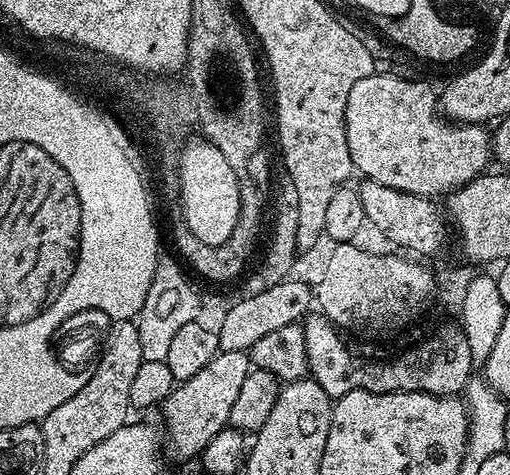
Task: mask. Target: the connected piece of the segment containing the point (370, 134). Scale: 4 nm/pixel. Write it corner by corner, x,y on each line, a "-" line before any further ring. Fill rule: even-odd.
372,72
367,77
361,77
351,87
351,91
347,95
347,111
345,112
345,126
347,127
347,147
351,151
351,159
353,160
353,168
360,176
367,181
375,183
383,183
383,187
395,187
395,191
407,191
416,197
428,197
430,199
440,198
442,195
448,195
453,190
458,189
460,185
466,185
468,181
474,181
486,172
491,165
491,133
484,124
479,125
463,125
454,123
446,119
439,112
439,97
436,92
432,93
427,86
421,81
408,81
404,75
393,76
391,74
383,74

